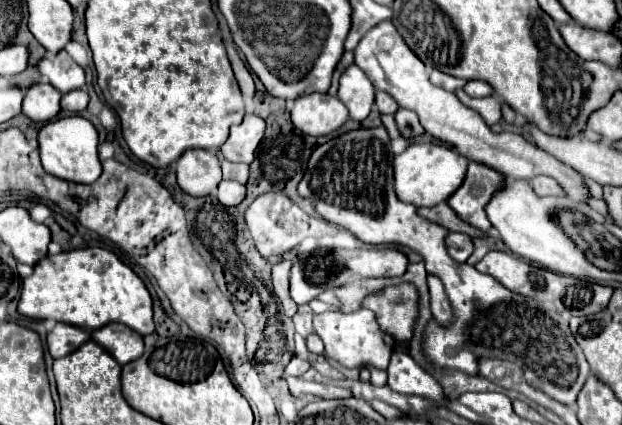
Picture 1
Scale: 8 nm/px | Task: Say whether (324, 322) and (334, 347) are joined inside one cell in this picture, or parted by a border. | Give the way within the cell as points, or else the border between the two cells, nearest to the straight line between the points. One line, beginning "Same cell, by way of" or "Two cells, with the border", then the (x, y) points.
Same cell, by way of (328, 334)

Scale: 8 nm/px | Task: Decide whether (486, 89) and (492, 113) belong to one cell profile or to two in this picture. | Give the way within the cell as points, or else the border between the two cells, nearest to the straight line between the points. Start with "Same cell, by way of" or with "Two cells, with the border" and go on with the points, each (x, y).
Two cells, with the border (463, 88), (467, 92), (467, 95), (470, 95), (474, 98), (485, 98), (492, 96)

